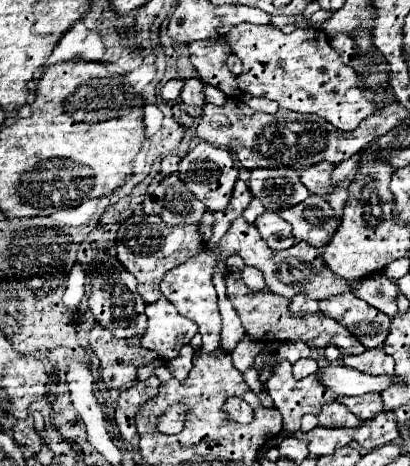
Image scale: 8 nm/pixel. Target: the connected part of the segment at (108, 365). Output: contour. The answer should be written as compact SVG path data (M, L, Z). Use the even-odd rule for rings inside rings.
M98 323L90 331L90 345L100 359L102 377L108 389L118 389L136 381L138 367L160 359L156 351L144 349L136 339L114 339L110 331L102 329Z

